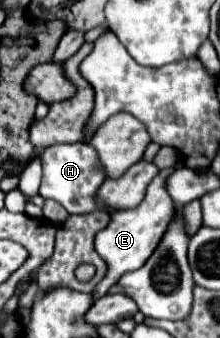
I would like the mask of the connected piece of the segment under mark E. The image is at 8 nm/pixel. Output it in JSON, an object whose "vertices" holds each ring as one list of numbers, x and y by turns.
{"vertices":[[175,168,163,170,149,186,145,192,143,202,137,208,131,210,119,210,111,214,111,222,107,228,99,230,95,236,95,252,105,260,107,264,107,274,105,278,97,284,93,298,101,298,109,292,109,288,121,278,121,274,131,272,141,268,147,258,153,254,157,248,157,242,161,240,161,234,165,234,165,226,169,226,169,218,173,218,173,200,165,190,165,178,173,172]]}

